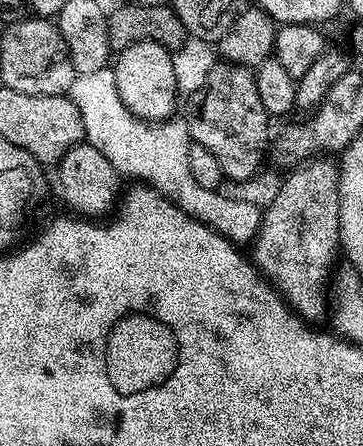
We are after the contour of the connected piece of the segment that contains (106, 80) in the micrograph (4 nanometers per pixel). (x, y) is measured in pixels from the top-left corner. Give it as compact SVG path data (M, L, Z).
M109 66L99 69L97 73L75 75L68 92L70 100L80 109L80 121L84 121L84 139L91 143L108 161L112 161L112 169L116 169L119 176L132 175L136 181L147 181L151 186L161 191L166 198L172 200L181 211L188 213L196 221L208 225L213 231L218 231L235 245L249 244L257 236L262 226L263 208L249 203L246 199L230 200L222 195L221 190L203 189L196 185L196 177L192 177L192 168L188 165L188 149L191 145L190 124L185 118L171 117L161 121L143 119L126 104L126 100L118 92L116 77Z

